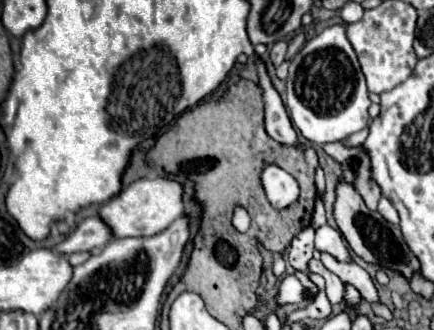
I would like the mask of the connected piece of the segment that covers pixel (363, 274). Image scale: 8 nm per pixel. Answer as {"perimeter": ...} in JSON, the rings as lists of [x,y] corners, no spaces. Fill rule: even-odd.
{"perimeter":[[[321,253],[321,263],[331,271],[335,273],[341,281],[353,285],[363,299],[367,299],[369,303],[375,303],[379,301],[379,295],[377,295],[377,289],[369,277],[369,273],[365,269],[361,269],[359,265],[355,263],[341,263],[337,261],[335,257],[331,257],[329,253]]]}

